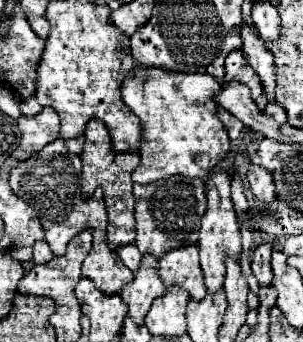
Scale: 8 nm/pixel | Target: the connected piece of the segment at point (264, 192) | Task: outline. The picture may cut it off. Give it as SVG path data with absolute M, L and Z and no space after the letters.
M250 166L248 168L248 174L246 174L246 180L252 188L252 194L258 202L266 204L266 202L272 202L276 196L274 196L274 180L272 180L272 174L260 166Z

